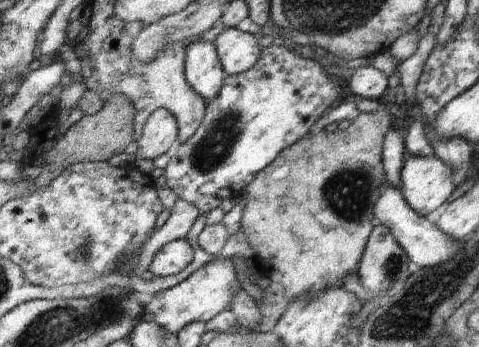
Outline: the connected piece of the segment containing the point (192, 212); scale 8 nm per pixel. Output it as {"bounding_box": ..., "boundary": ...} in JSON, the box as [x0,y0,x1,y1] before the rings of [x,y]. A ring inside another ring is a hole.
{"bounding_box":[134,199,200,276],"boundary":[[[178,199],[168,222],[145,242],[140,264],[134,274],[142,276],[143,272],[148,271],[155,254],[160,252],[163,246],[186,238],[200,215],[200,209],[196,205],[184,199]]]}

